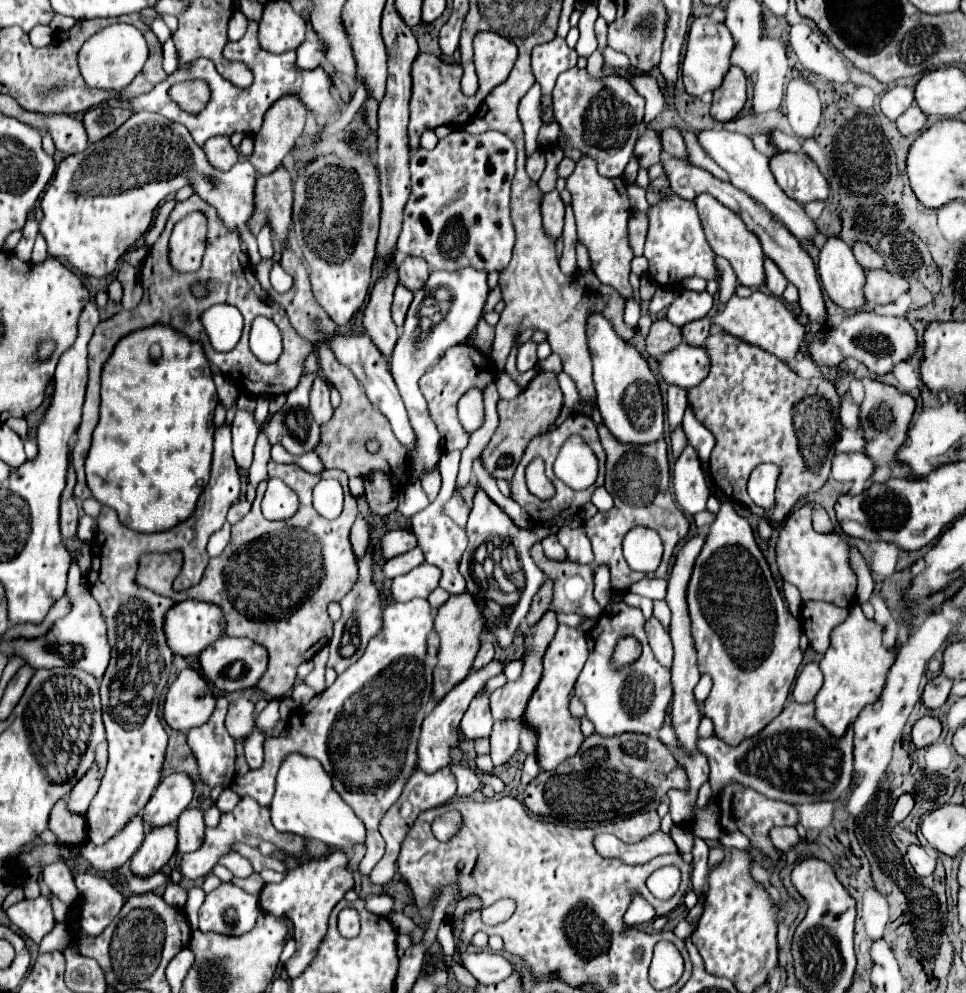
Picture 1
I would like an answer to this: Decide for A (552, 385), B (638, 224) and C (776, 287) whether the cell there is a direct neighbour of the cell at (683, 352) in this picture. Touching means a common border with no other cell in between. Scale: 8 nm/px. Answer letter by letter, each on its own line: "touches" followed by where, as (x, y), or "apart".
A: apart
B: apart
C: apart

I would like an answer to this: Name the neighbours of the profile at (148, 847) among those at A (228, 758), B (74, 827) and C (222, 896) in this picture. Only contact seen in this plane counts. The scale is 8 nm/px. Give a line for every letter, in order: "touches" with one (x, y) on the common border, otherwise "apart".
A: apart
B: apart
C: apart

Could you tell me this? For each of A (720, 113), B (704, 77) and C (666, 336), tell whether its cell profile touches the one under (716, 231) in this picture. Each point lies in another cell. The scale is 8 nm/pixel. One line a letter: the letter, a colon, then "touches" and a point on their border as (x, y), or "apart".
A: apart
B: apart
C: apart

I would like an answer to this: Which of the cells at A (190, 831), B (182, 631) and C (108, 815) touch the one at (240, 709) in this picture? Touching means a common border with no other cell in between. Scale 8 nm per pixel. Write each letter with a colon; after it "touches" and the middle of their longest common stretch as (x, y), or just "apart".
A: apart
B: apart
C: apart

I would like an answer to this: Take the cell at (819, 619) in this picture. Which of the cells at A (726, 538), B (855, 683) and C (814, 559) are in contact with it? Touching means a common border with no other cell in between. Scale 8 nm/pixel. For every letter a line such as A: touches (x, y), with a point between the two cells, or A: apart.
A: touches (799, 624)
B: touches (832, 630)
C: touches (827, 602)

